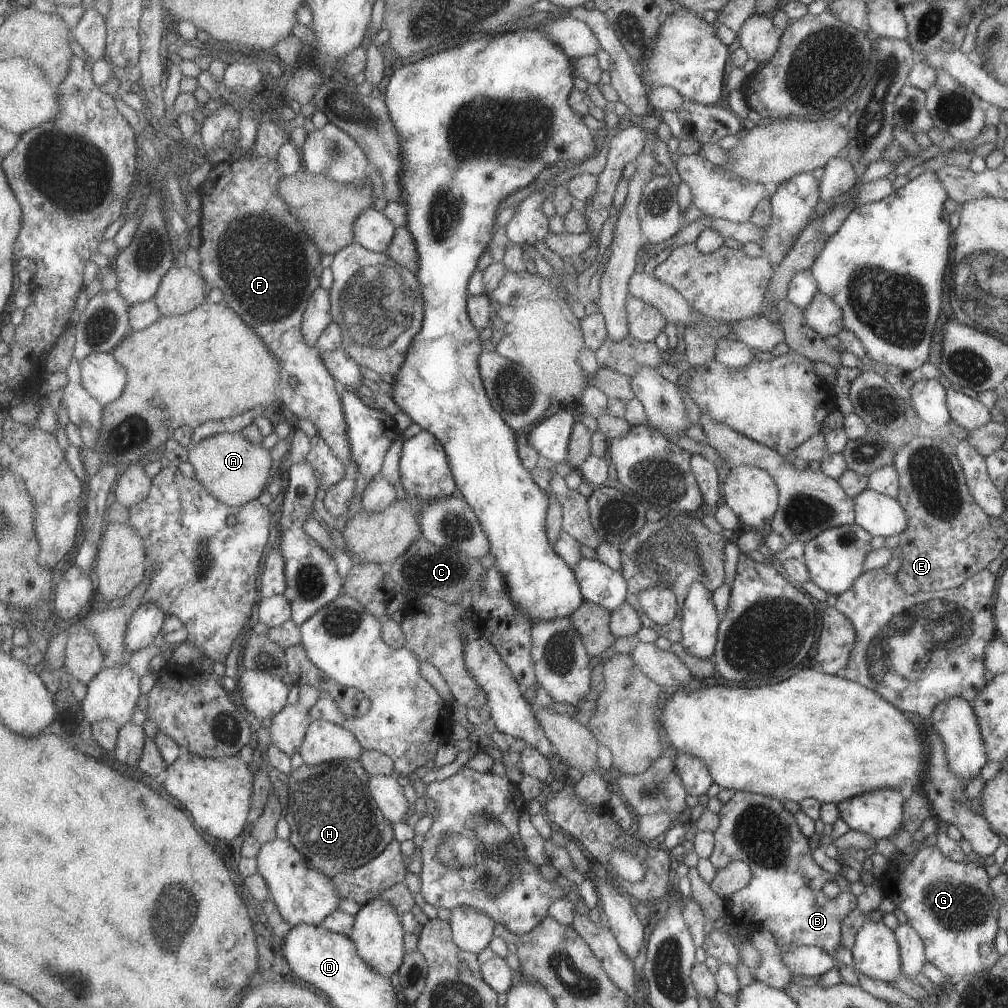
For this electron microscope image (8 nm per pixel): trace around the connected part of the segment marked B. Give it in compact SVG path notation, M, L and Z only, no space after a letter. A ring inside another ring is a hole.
M735 791L734 794L732 794L731 798L727 800L726 803L723 803L719 812L716 814L719 817L719 826L712 832L714 834L714 847L711 851L711 854L708 856L707 860L716 868L720 869L724 866L727 866L730 862L733 861L741 861L747 864L749 867L751 878L749 879L749 882L737 892L734 892L733 894L730 894L726 900L724 900L724 906L726 913L730 916L733 916L735 920L737 920L737 924L744 924L745 926L757 926L757 928L762 928L765 930L768 930L775 939L775 942L779 948L784 949L785 947L788 947L789 945L807 945L807 946L814 946L821 950L824 950L829 954L829 956L834 960L834 964L837 967L842 966L839 962L836 961L835 958L835 950L837 950L837 947L840 945L840 926L841 926L841 920L853 910L853 908L856 907L856 898L849 893L849 883L845 878L843 878L839 873L828 873L824 870L822 870L816 863L813 861L813 858L811 857L811 850L809 848L809 845L807 844L807 837L805 837L797 827L797 824L795 823L795 817L793 817L793 813L789 813L785 808L783 808L782 802L778 801L777 799L765 796L765 795L756 795L751 793L746 793L745 791ZM825 882L835 882L835 884L839 888L839 893L834 898L828 898L822 891L821 888L823 888L823 884Z

